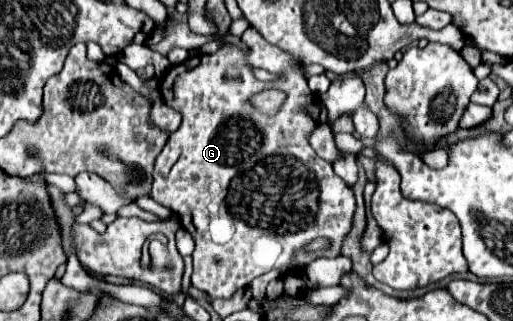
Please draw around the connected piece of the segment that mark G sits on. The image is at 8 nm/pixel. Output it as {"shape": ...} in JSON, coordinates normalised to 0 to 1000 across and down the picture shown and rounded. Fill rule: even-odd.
{"shape":[[[485,81],[470,118],[485,150],[481,168],[462,137],[442,131],[419,168],[376,174],[337,206],[314,255],[314,293],[337,299],[333,336],[353,355],[353,393],[329,424],[314,480],[306,486],[294,617],[333,648],[333,660],[353,679],[357,710],[376,735],[380,779],[372,885],[384,903],[404,910],[411,928],[450,928],[462,903],[481,897],[493,866],[520,854],[524,841],[556,835],[559,854],[587,847],[618,798],[595,798],[591,785],[579,791],[579,773],[618,735],[645,748],[645,773],[622,791],[657,804],[669,741],[688,704],[688,667],[696,648],[688,592],[653,548],[641,505],[610,474],[602,424],[591,417],[591,393],[618,393],[618,380],[598,349],[598,330],[614,324],[614,299],[598,268],[598,243],[579,212],[583,187],[532,137],[520,137],[520,125],[493,81]],[[481,199],[517,212],[540,243],[505,255],[493,243]],[[517,274],[540,274],[559,293],[556,324],[536,361],[517,361],[481,324],[485,299]],[[532,486],[540,486],[548,505],[548,555],[536,542],[540,517],[528,517]]]}

